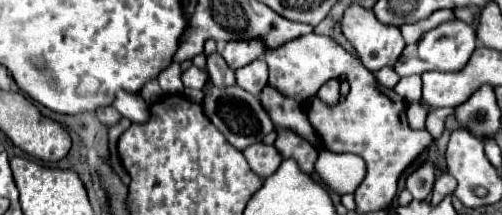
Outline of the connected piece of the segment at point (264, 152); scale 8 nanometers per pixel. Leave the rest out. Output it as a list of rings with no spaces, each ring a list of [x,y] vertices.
[[[251,144],[249,148],[243,150],[243,156],[247,160],[247,164],[251,166],[251,170],[259,176],[259,178],[267,178],[271,176],[277,166],[283,162],[281,154],[275,150],[275,146],[267,146],[267,144]]]

